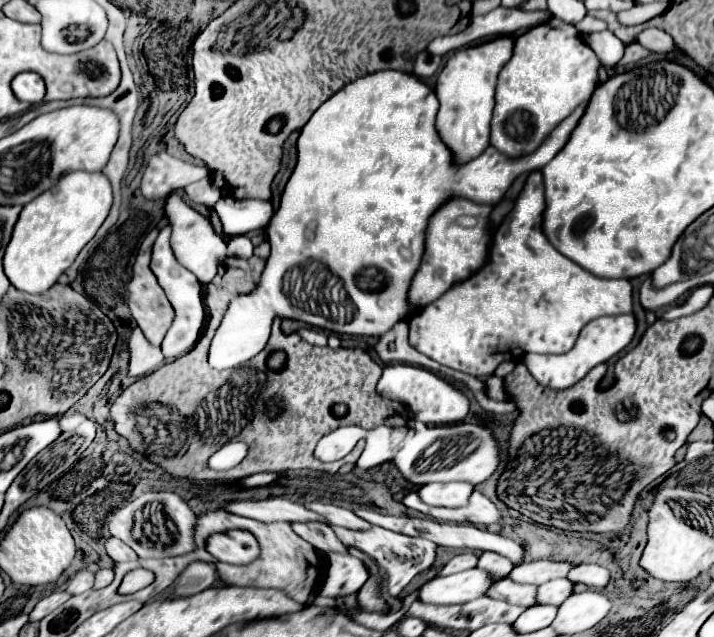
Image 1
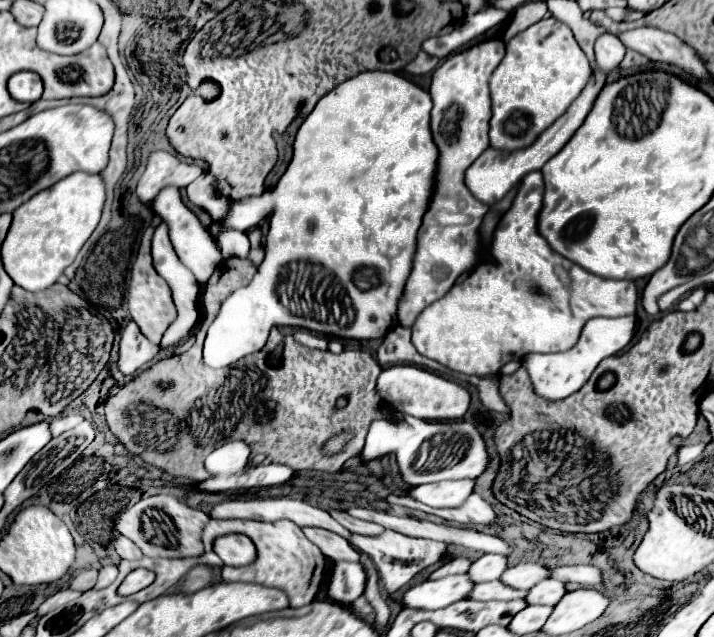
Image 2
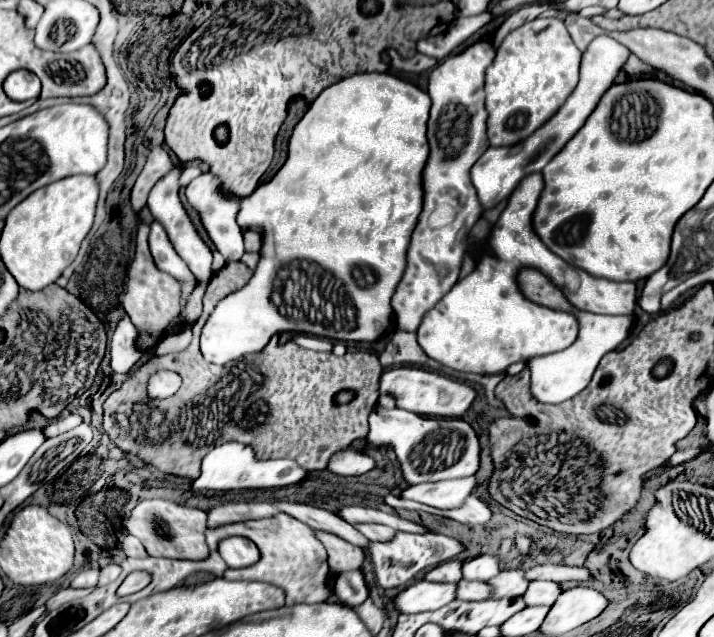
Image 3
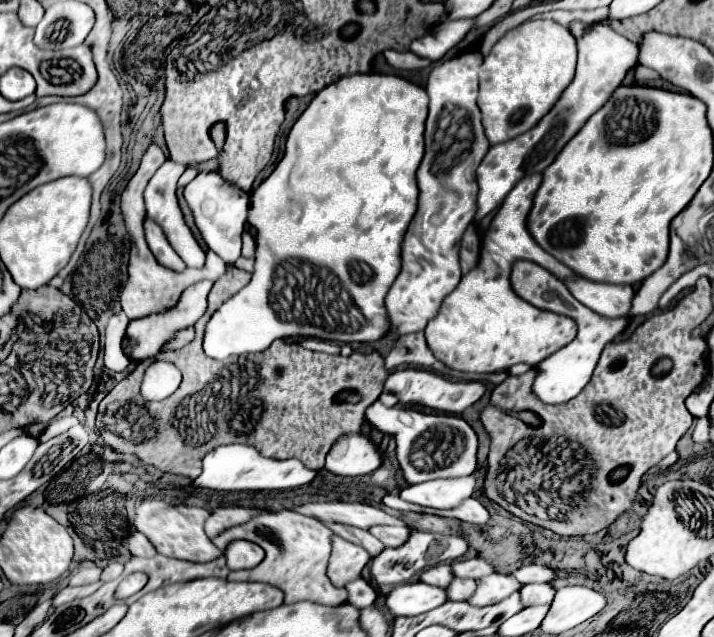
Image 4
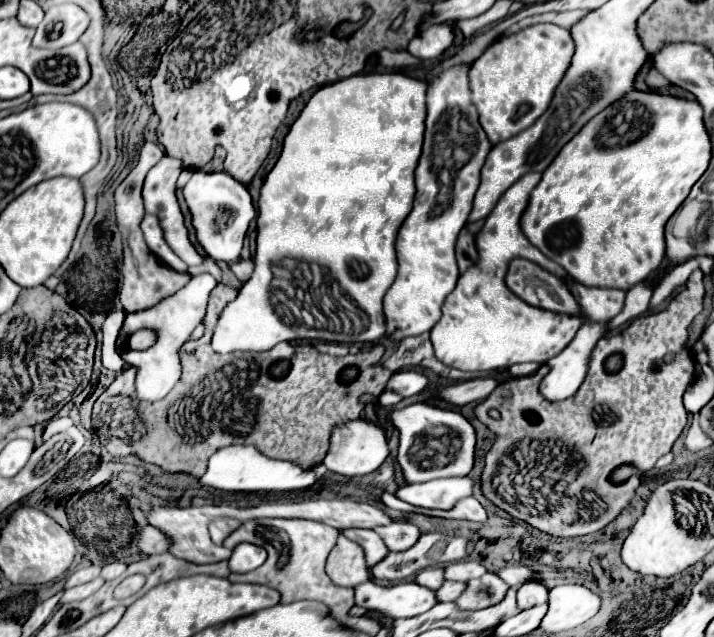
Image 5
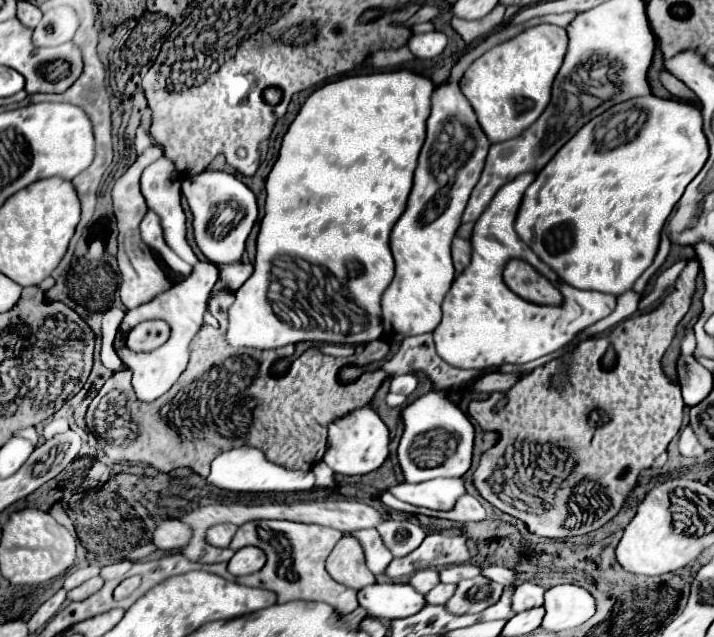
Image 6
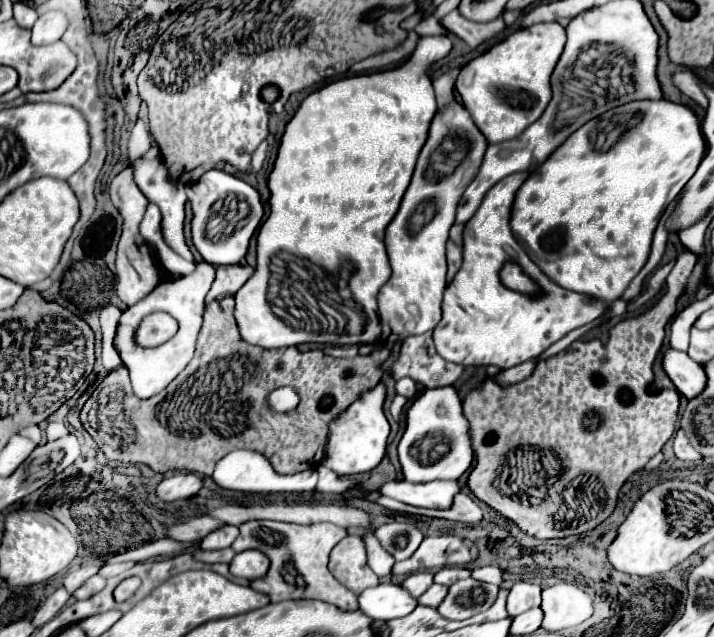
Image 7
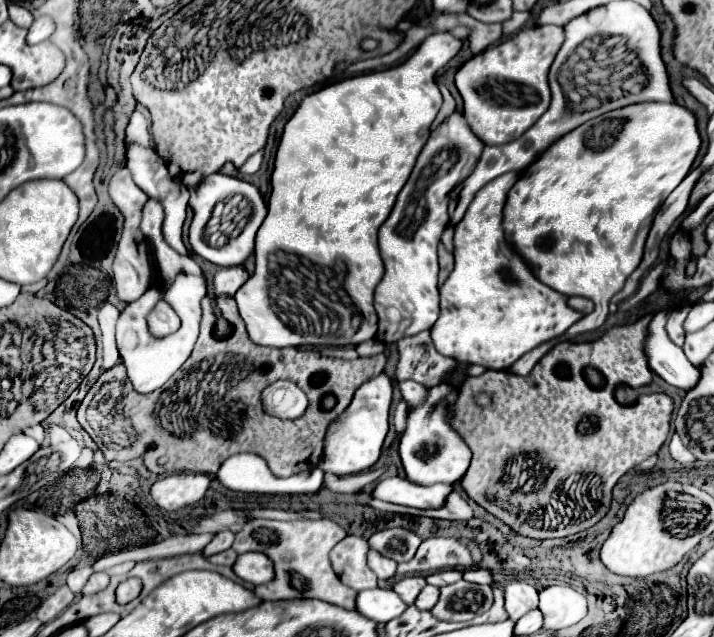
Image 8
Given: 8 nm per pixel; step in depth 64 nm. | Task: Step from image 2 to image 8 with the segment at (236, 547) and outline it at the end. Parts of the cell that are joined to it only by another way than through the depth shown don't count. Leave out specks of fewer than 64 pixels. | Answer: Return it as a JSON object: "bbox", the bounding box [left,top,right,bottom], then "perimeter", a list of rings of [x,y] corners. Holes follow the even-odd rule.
{"bbox":[232,552,272,584],"perimeter":[[[248,552],[248,554],[240,554],[232,566],[234,574],[250,584],[266,584],[272,580],[272,560],[264,554],[258,552]]]}

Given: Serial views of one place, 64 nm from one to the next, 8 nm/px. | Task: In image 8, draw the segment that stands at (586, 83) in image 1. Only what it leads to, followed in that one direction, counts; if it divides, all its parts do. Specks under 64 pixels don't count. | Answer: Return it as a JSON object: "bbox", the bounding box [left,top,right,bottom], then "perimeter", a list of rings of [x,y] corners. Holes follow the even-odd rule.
{"bbox":[456,26,564,144],"perimeter":[[[530,26],[470,58],[456,72],[456,88],[464,100],[464,116],[484,144],[506,144],[522,136],[548,110],[548,70],[560,44],[564,44],[564,30],[560,26]]]}

